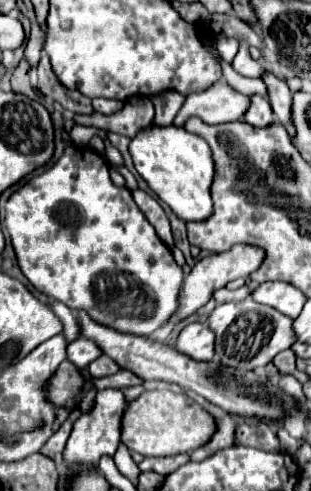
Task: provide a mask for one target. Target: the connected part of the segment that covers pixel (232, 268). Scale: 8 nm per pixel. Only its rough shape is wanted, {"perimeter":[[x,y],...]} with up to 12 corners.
{"perimeter":[[238,244],[198,260],[184,278],[182,322],[230,280],[258,270],[264,252]]}

